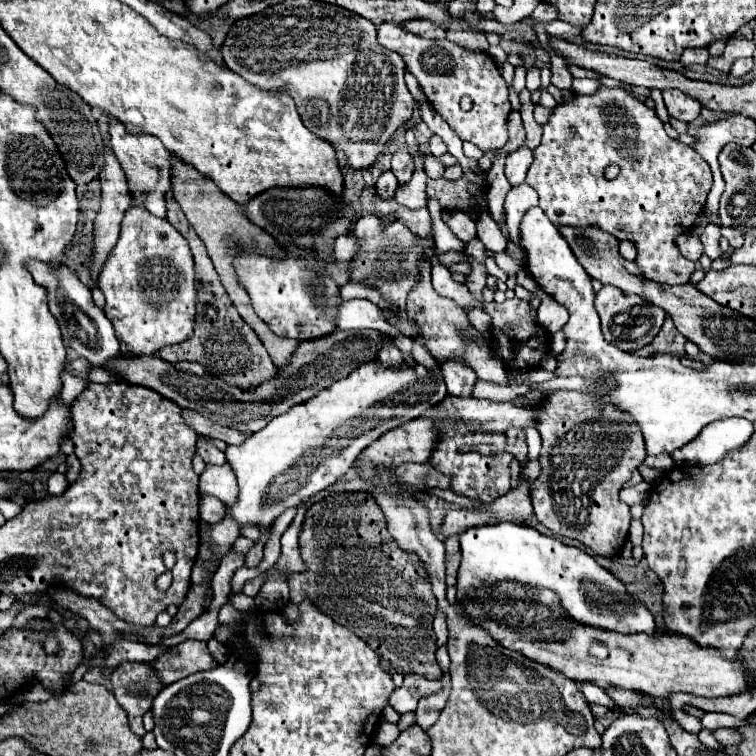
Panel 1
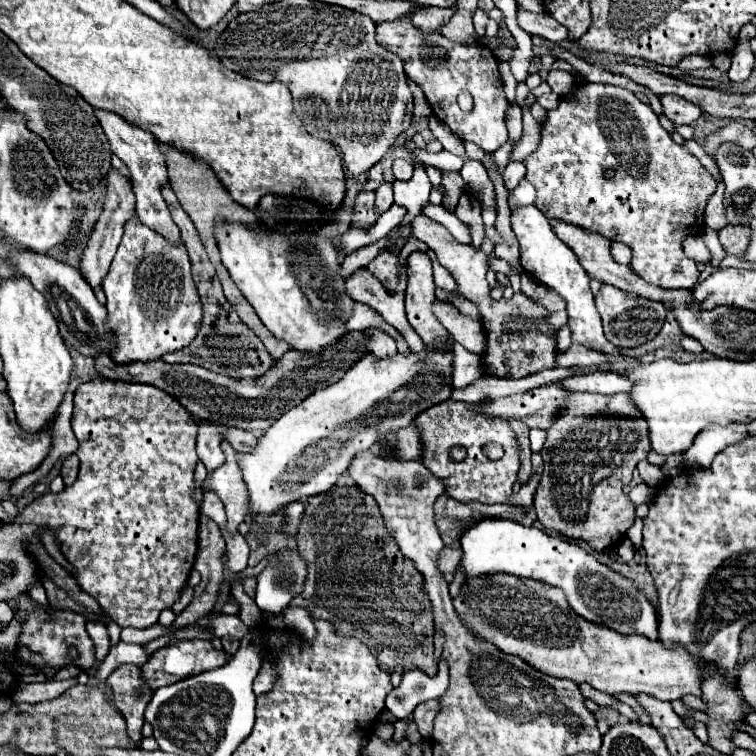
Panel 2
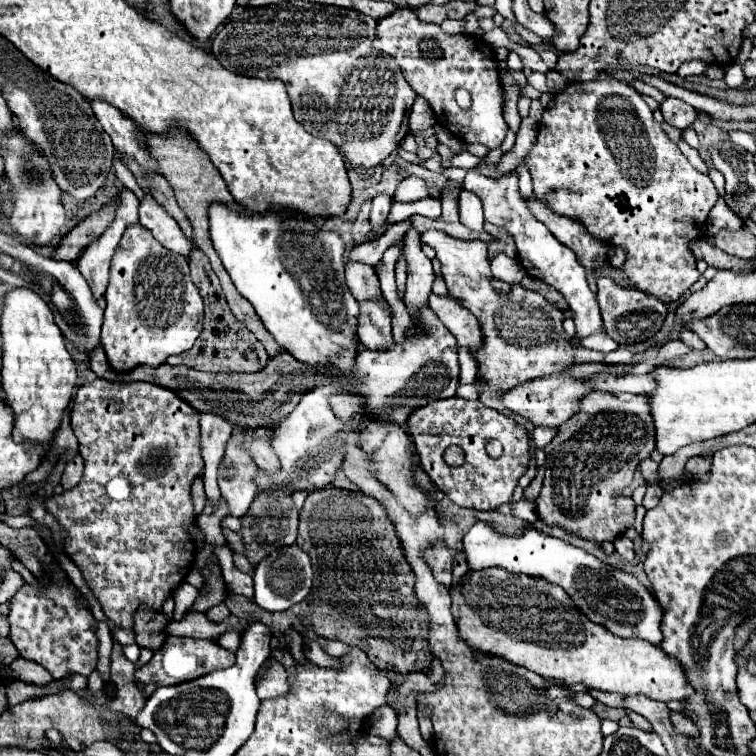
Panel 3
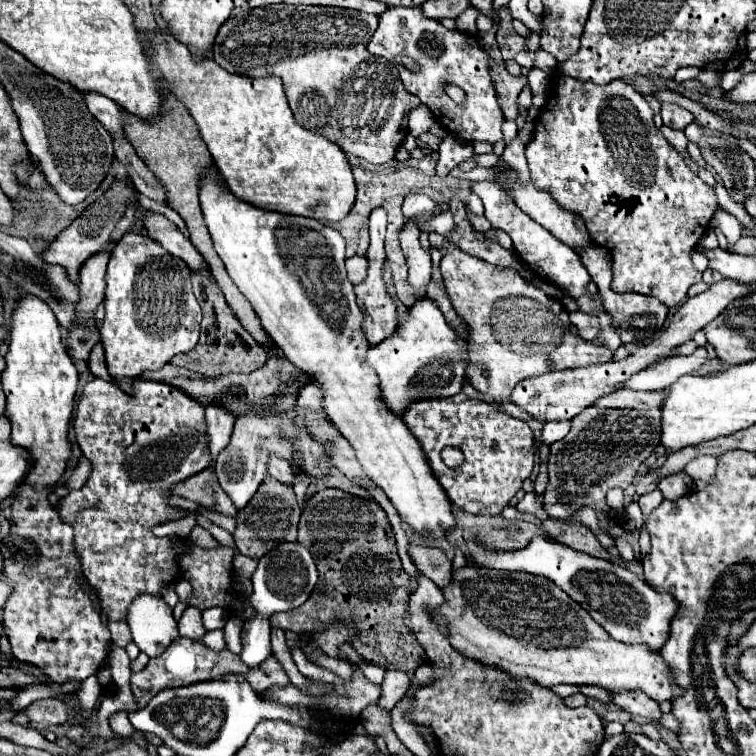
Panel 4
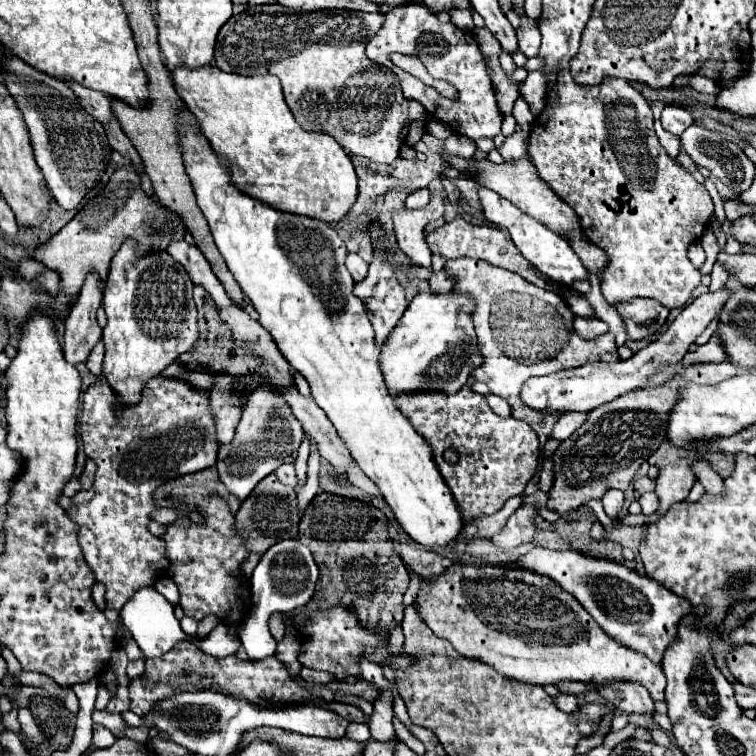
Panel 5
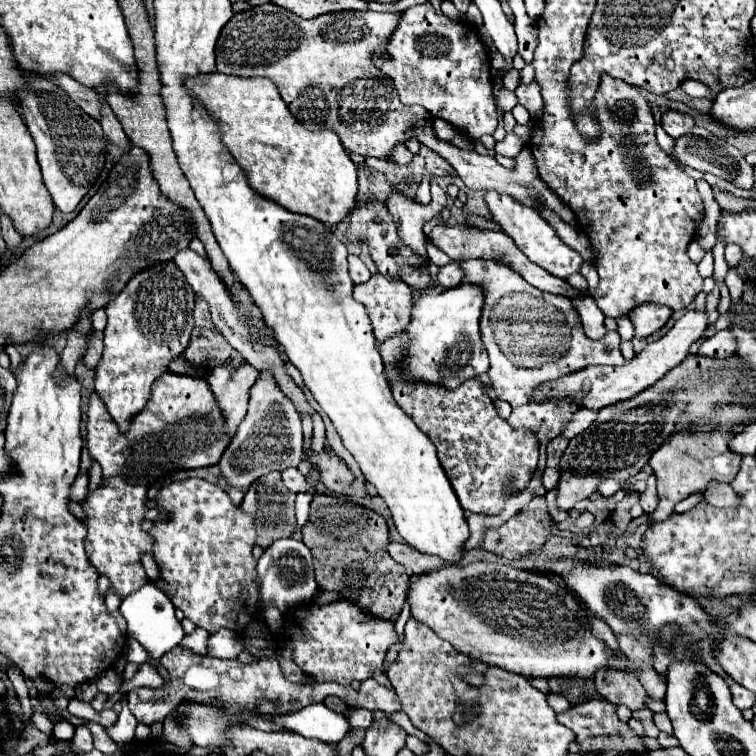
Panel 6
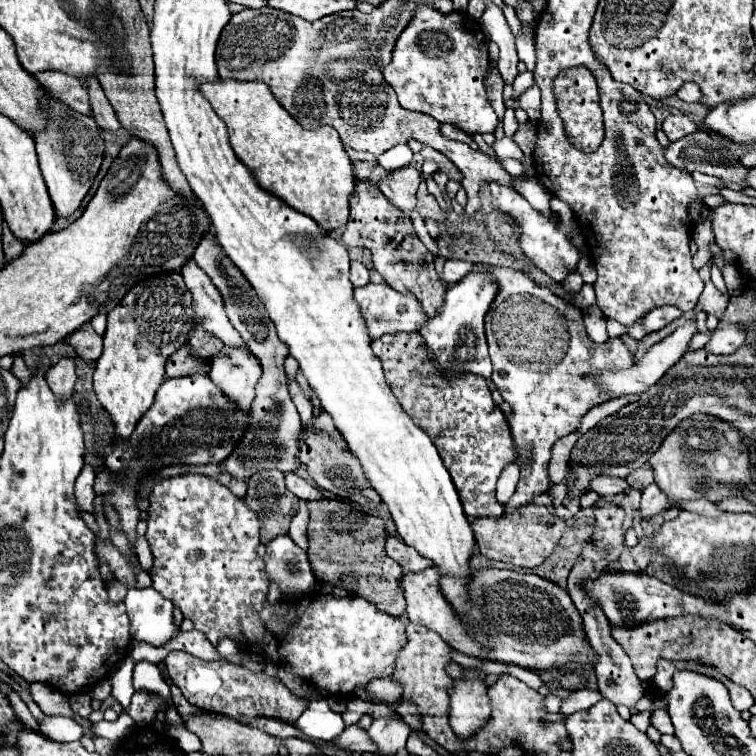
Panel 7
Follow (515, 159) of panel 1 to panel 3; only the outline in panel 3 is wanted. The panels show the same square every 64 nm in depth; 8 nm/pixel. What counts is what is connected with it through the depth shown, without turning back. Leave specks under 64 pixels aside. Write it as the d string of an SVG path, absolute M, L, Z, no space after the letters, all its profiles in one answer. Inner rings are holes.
M474 166L466 172L464 188L474 192L482 200L484 218L488 222L498 224L498 226L506 226L508 234L514 236L514 242L518 246L518 258L520 258L520 264L526 268L526 272L530 276L540 278L546 284L554 286L566 298L566 302L570 306L570 316L576 324L576 338L582 340L586 336L598 334L600 328L602 328L602 316L600 316L600 310L598 310L596 296L588 288L586 270L576 260L574 252L570 248L566 248L560 240L556 240L556 236L540 220L536 220L532 216L530 208L524 204L524 200L518 194L518 172L514 170L506 176L502 176L500 180L492 180L492 178L484 176L478 170L478 166Z

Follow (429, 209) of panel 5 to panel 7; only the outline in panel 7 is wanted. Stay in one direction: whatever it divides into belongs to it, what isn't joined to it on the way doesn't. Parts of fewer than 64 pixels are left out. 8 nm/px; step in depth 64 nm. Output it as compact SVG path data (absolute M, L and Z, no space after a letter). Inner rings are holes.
M400 168L396 172L390 172L382 182L380 190L386 196L386 200L400 208L400 212L410 220L412 212L416 210L416 190L420 184L420 172L416 168Z

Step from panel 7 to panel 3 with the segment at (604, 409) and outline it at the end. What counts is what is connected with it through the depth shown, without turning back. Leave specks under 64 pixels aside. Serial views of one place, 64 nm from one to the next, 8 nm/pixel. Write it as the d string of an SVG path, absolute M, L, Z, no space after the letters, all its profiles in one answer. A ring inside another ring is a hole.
M534 428L534 432L532 432L534 448L544 448L548 444L548 440L552 440L552 434L556 434L554 428Z

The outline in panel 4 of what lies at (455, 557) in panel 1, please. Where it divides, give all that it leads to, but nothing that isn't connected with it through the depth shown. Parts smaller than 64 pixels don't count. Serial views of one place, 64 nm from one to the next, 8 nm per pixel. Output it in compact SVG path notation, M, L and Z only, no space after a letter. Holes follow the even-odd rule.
M410 546L408 548L410 558L414 560L416 568L426 574L430 580L434 580L440 588L448 586L452 580L452 566L450 558L444 550L436 546Z

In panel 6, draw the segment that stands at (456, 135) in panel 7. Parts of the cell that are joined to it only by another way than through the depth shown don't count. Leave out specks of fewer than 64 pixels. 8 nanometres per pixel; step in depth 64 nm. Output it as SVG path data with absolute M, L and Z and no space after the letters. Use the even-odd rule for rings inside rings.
M434 118L432 120L432 128L434 128L434 134L440 138L440 140L452 140L458 132L452 128L452 124L444 122L444 120L438 120Z

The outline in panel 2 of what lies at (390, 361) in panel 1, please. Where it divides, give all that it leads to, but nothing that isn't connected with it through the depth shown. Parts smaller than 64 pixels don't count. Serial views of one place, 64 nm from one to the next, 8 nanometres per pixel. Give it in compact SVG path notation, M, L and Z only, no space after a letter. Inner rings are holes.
M366 330L366 334L370 336L370 346L368 350L378 356L378 358L388 358L388 356L396 356L398 350L396 350L396 342L382 330Z

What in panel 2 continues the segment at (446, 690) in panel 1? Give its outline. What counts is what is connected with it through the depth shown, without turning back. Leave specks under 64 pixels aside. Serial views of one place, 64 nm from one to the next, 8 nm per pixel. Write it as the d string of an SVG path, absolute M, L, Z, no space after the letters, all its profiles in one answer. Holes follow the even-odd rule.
M426 700L422 704L416 706L414 710L414 722L418 726L418 732L428 740L430 734L432 734L432 724L434 724L434 718L436 718L436 712L440 710L440 700Z

